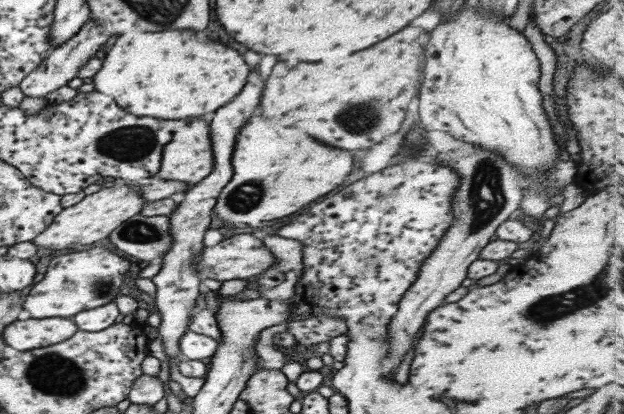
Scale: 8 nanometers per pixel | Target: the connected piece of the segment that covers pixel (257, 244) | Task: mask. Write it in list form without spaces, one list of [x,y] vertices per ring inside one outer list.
[[[232,233],[227,235],[222,243],[218,243],[214,247],[205,247],[201,253],[199,263],[197,263],[197,268],[202,279],[224,283],[237,279],[248,279],[248,277],[254,279],[260,273],[268,271],[276,261],[276,257],[266,248],[261,239],[248,233]]]

